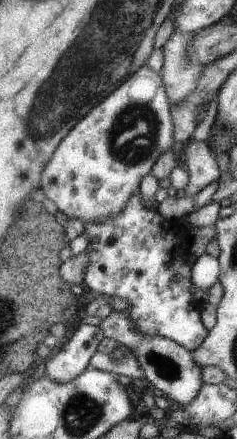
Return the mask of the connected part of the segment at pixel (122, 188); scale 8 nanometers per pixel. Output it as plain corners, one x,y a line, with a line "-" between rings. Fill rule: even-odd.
143,63
67,131
41,171
40,189
69,219
75,217
83,224
109,219
125,207
155,159
171,147
172,137
163,81

